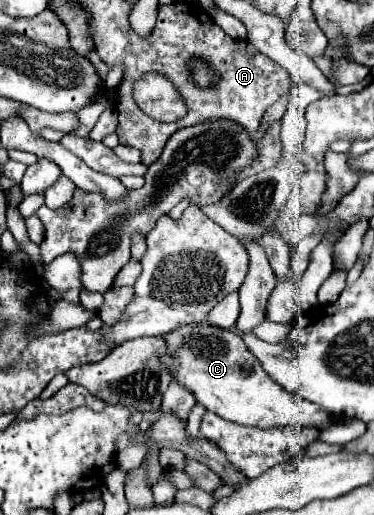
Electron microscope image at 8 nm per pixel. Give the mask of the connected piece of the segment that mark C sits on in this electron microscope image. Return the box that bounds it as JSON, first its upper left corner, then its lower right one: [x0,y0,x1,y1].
[159,323,333,427]

